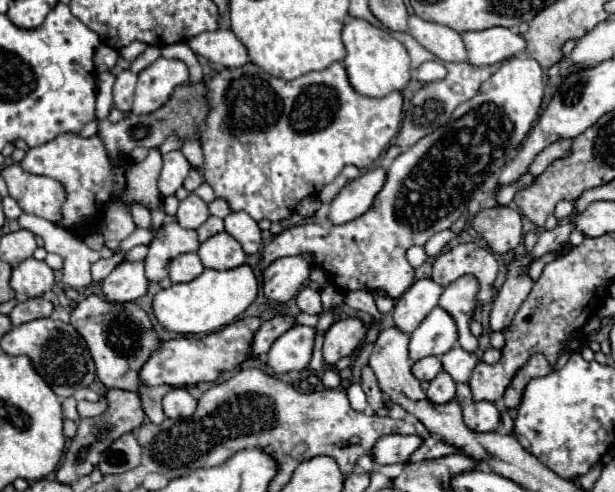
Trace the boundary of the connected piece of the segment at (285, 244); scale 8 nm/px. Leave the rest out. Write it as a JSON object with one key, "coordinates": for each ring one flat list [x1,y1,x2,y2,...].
{"coordinates":[[532,57,506,59,476,97,454,109,446,125,394,159,386,185,370,211,344,225,306,223,290,227,266,245,262,265,266,267,286,255,312,253,314,263,328,273,338,289,384,289,392,299,398,299,414,281,414,269,404,257,406,249,424,245,434,233,450,229,466,215,468,203,480,185,504,167,510,151,528,135,538,117,542,97,544,79,538,61]]}

